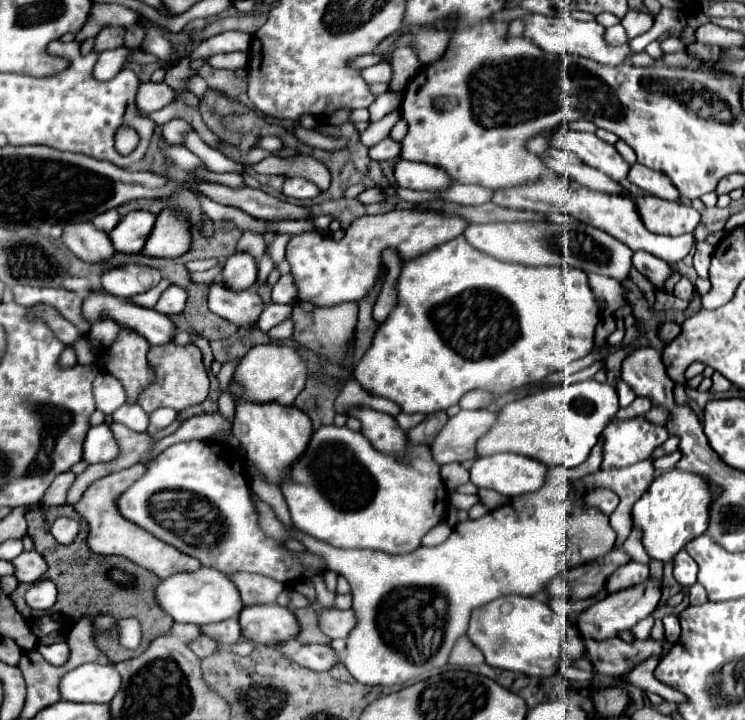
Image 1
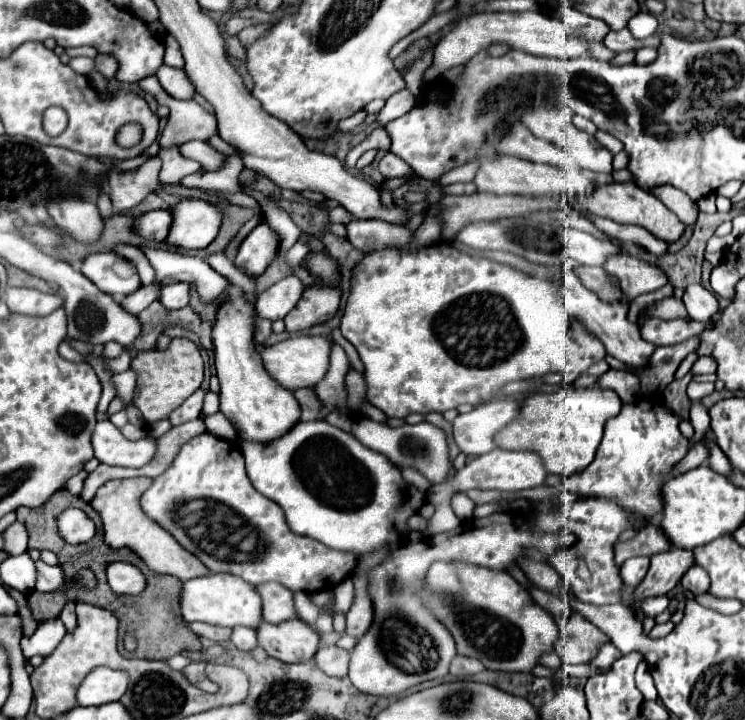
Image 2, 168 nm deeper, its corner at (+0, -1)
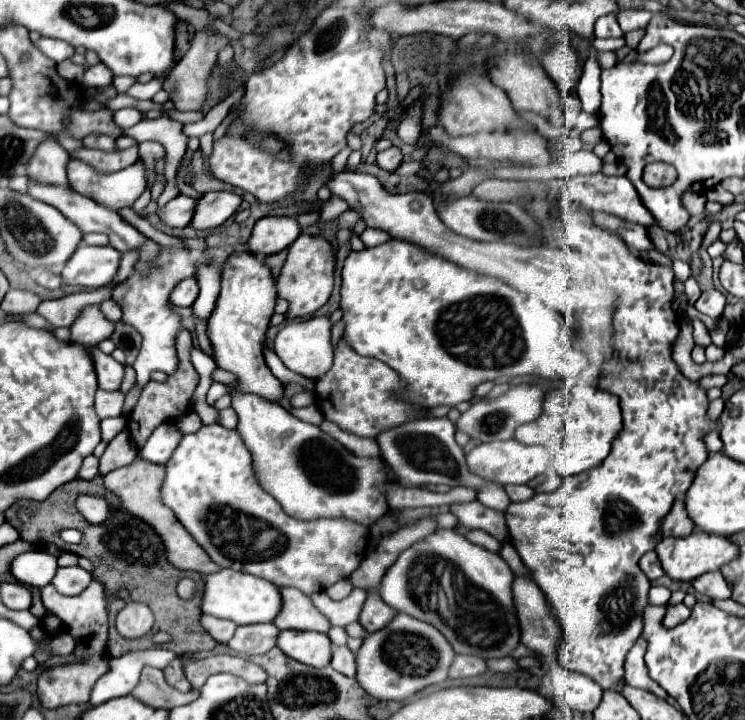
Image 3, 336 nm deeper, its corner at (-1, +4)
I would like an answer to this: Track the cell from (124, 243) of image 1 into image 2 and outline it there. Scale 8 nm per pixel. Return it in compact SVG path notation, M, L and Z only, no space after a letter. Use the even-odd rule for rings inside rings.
M149 211L141 217L137 217L137 231L147 237L147 239L157 239L163 241L169 235L173 223L171 211Z

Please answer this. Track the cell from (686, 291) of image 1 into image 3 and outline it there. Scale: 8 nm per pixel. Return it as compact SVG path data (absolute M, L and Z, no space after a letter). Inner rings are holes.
M718 290L702 292L700 298L694 302L694 308L702 314L708 314L710 318L720 318L724 306L726 306L726 296Z

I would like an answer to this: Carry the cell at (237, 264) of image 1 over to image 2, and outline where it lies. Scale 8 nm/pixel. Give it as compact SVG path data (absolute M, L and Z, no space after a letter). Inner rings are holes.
M259 223L241 243L235 265L247 269L253 275L261 275L277 257L279 245L279 235L267 223Z

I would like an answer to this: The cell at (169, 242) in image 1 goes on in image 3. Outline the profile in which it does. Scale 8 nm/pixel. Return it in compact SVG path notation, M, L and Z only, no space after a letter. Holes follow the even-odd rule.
M208 192L196 200L196 212L190 222L194 230L210 230L224 224L240 206L242 198L234 192Z

